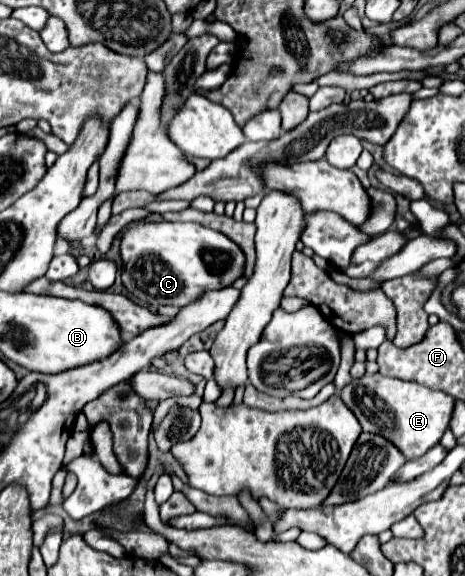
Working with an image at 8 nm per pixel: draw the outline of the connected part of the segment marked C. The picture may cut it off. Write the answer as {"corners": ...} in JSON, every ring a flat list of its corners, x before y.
{"corners":[[133,223,121,241,123,285,149,307,185,307,205,291,231,287,245,269,245,253,227,235,199,223]]}

